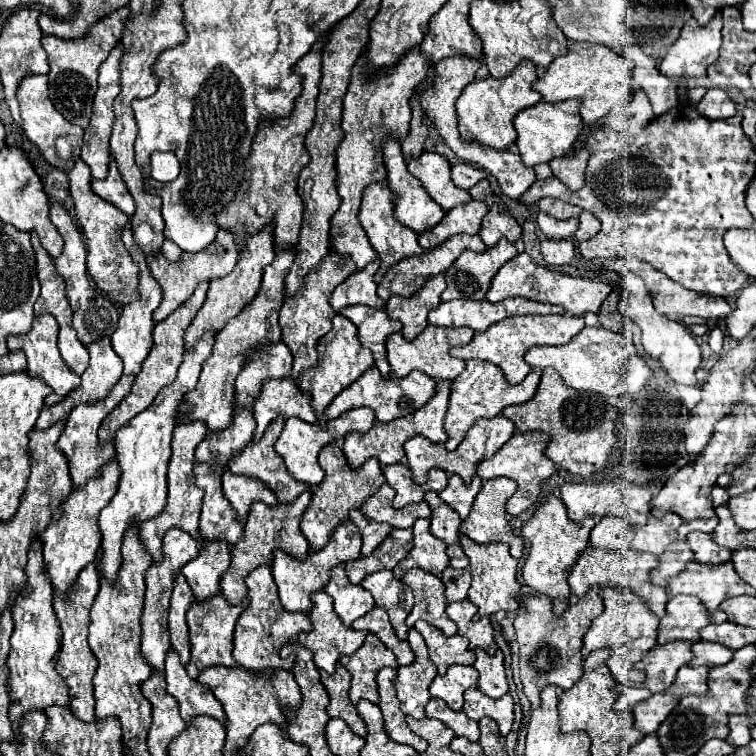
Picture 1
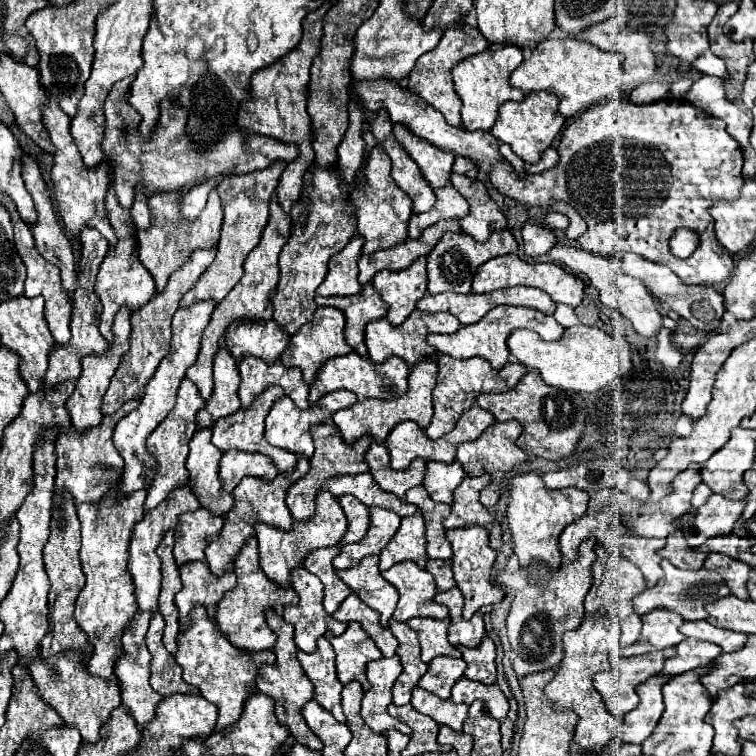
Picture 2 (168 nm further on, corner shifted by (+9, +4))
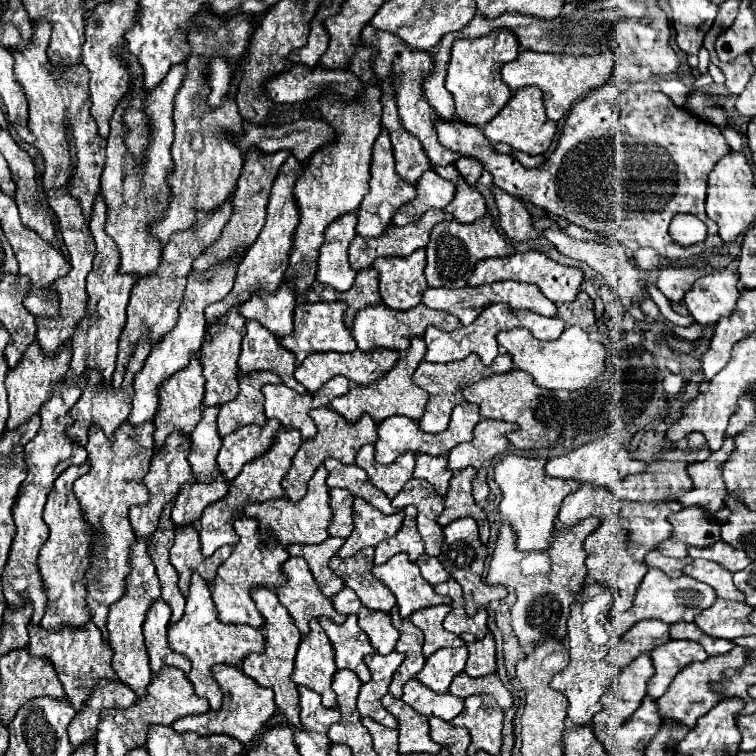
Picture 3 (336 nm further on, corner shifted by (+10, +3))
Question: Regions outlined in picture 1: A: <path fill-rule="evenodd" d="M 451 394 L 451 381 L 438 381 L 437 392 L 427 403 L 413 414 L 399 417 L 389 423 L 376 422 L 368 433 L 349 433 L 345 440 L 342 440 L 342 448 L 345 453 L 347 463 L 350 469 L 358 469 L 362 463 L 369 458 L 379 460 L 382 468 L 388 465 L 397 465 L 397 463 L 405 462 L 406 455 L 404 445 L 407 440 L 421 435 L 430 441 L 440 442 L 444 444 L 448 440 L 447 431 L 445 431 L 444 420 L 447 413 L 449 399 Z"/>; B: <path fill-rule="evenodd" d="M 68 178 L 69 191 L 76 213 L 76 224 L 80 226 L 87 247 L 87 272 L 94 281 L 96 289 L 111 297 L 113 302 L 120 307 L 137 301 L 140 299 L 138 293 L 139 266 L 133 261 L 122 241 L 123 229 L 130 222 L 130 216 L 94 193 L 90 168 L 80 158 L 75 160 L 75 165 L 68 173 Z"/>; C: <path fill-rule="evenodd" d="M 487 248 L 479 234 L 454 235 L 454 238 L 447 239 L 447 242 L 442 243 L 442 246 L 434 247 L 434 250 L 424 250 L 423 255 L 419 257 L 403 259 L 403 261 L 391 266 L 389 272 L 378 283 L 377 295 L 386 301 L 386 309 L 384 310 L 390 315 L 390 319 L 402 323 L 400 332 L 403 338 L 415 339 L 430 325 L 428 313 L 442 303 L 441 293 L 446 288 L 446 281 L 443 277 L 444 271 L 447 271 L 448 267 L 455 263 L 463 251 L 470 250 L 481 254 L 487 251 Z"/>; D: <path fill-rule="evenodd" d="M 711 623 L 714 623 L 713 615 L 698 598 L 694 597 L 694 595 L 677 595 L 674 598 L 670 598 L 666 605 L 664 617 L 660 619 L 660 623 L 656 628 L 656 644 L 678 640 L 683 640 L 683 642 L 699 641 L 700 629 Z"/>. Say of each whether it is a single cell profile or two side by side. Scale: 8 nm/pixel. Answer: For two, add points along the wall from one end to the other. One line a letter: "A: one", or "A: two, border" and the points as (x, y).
A: one
B: one
C: two, border (442, 274), (432, 276), (416, 293), (406, 298), (393, 294), (386, 302)
D: one

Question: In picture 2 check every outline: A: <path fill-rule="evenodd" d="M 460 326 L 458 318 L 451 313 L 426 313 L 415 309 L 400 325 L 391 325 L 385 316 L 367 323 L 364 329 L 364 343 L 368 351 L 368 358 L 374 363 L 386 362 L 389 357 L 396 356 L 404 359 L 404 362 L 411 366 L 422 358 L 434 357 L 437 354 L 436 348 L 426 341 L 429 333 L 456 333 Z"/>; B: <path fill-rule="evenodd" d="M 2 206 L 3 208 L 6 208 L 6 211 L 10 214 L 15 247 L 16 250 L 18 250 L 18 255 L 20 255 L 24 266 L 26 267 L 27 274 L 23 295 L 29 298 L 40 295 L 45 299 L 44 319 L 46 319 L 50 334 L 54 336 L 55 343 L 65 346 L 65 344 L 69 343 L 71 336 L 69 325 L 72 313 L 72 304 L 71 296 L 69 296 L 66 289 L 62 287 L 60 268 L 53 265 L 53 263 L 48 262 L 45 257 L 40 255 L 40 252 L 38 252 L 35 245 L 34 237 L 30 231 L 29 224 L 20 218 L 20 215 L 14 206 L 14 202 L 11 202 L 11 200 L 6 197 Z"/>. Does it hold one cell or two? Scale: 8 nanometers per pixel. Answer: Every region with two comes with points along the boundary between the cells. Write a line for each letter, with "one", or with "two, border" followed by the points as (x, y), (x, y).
A: one
B: one

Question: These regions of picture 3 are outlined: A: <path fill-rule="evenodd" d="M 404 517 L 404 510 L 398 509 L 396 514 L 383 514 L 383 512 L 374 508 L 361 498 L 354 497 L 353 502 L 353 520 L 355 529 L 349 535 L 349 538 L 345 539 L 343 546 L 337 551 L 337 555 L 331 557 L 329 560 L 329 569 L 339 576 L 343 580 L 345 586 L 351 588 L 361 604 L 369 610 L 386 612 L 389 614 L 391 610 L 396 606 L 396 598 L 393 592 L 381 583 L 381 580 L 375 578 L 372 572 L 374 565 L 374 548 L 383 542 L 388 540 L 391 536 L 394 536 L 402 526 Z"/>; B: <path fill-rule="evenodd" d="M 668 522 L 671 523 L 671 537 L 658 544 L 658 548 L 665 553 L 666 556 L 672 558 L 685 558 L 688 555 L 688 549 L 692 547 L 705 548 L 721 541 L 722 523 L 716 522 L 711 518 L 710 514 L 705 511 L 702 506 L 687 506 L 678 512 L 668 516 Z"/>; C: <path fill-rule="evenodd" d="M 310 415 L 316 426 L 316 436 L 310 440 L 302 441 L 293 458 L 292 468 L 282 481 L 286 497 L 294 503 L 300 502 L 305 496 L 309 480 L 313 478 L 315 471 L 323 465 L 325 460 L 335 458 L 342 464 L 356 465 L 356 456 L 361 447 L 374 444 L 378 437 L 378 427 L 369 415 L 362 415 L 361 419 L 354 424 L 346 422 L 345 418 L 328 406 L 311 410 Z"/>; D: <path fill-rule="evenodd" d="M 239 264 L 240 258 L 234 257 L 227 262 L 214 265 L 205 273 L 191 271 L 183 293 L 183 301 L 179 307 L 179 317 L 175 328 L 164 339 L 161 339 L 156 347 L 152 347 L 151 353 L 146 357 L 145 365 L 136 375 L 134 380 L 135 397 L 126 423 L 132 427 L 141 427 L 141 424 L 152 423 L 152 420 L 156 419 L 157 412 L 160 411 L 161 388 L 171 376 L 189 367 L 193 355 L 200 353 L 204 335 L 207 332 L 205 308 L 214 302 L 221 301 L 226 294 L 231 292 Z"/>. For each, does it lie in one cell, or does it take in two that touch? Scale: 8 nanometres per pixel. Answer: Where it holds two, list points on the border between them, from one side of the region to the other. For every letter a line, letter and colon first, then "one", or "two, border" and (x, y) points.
A: two, border (373, 548), (370, 546), (363, 547), (352, 556), (344, 559), (336, 556)
B: one
C: one
D: one

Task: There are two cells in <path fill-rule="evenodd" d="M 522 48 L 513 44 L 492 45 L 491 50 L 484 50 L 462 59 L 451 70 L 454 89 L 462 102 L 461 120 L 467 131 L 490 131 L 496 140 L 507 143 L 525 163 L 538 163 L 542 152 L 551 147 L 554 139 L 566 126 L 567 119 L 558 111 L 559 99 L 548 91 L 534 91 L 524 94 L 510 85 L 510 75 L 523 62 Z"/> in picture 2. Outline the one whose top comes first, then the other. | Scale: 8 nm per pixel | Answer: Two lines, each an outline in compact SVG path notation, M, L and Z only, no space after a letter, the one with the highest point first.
M513 44L492 45L491 50L484 50L462 59L451 70L454 89L462 102L461 120L467 131L490 131L500 107L507 101L520 101L525 94L510 85L510 75L523 62L522 48Z
M534 91L520 101L507 101L500 107L490 133L499 143L507 143L525 163L538 163L542 152L551 147L567 123L558 111L558 103L558 97L548 91Z

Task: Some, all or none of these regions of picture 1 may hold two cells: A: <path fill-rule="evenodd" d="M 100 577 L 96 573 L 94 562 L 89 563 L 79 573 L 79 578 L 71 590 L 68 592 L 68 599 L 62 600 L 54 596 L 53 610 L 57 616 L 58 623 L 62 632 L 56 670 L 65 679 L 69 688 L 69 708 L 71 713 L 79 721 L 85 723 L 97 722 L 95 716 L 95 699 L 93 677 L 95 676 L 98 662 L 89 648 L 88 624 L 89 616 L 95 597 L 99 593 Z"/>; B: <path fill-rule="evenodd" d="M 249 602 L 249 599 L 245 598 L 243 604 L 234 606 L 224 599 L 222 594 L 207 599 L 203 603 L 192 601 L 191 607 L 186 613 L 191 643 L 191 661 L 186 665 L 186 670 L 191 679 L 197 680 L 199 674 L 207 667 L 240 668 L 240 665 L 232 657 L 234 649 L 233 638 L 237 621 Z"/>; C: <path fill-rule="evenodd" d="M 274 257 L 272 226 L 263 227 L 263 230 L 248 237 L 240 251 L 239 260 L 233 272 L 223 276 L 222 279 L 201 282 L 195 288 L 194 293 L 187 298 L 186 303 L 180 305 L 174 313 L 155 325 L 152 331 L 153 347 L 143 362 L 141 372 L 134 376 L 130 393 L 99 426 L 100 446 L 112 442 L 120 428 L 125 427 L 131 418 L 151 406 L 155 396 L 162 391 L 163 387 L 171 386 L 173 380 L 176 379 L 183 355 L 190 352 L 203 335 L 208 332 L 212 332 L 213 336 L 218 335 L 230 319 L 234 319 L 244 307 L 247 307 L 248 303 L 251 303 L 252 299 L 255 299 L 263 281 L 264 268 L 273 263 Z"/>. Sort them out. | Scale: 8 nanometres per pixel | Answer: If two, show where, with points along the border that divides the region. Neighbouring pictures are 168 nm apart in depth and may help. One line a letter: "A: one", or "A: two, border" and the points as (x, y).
A: one
B: one
C: two, border (209, 282), (206, 297), (184, 331), (183, 348), (185, 352)

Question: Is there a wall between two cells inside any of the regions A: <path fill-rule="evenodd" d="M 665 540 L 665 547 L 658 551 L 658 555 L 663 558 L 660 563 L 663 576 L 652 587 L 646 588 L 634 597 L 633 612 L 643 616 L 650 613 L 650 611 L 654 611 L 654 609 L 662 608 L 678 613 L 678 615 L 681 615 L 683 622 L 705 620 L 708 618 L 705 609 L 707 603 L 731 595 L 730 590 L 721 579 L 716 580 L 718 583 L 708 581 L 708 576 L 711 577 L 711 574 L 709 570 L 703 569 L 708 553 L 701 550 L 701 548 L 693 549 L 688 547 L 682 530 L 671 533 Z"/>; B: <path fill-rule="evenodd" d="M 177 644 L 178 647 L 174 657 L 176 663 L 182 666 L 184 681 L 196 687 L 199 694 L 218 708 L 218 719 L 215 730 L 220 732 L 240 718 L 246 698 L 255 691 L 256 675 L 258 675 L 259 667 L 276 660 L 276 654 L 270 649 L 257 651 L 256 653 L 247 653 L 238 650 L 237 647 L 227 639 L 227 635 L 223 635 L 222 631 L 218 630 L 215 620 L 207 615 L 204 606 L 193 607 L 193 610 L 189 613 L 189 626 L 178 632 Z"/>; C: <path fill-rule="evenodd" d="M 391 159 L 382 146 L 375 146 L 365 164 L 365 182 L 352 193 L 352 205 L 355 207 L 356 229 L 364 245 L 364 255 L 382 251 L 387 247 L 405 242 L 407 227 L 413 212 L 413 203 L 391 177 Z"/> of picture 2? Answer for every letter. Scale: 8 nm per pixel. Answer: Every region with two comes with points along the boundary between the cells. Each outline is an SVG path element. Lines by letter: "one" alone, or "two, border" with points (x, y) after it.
A: two, border (663, 559), (666, 558), (675, 566), (683, 569), (694, 570), (702, 568)
B: one
C: one

